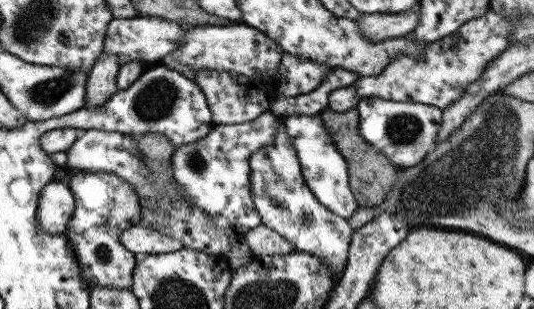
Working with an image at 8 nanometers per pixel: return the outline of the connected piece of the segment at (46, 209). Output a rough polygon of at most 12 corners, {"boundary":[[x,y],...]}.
{"boundary":[[52,180],[38,204],[38,227],[65,233],[77,208],[70,186]]}

